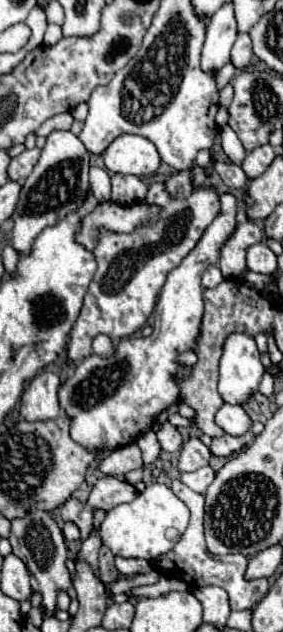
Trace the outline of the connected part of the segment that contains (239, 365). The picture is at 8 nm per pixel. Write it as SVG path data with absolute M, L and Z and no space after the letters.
M245 333L227 337L219 371L219 395L229 405L247 405L263 377L263 363L255 339Z

